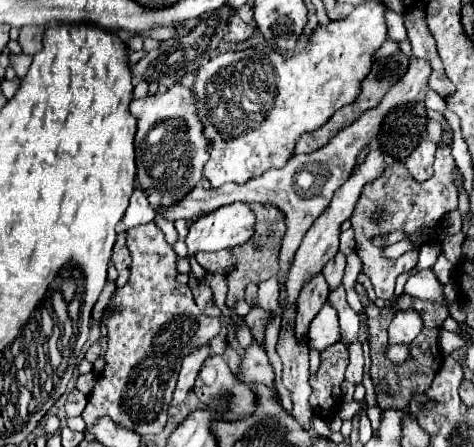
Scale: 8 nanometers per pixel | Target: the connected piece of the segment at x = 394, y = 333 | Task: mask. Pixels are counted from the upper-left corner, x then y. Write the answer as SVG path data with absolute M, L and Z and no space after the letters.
M415 310L397 312L389 324L389 344L409 344L423 328L423 320Z

